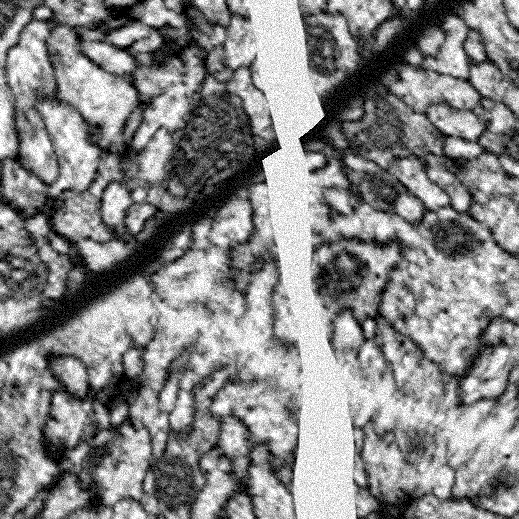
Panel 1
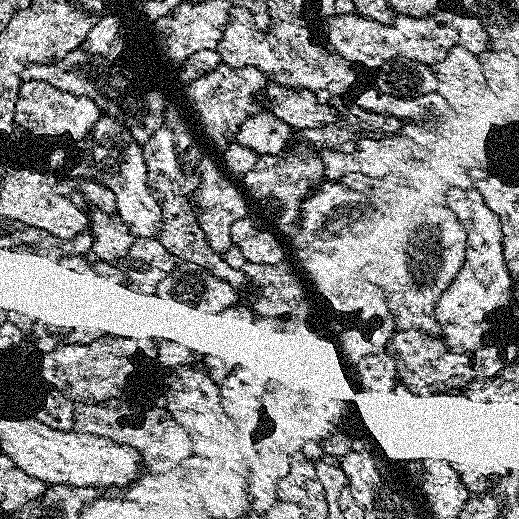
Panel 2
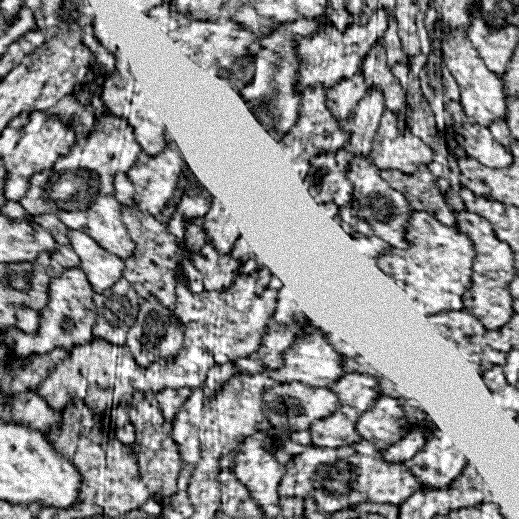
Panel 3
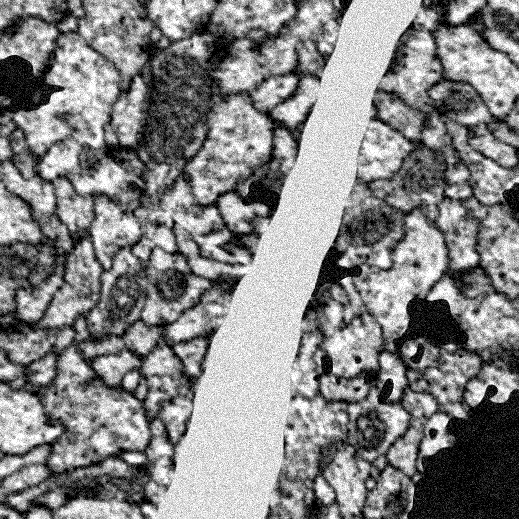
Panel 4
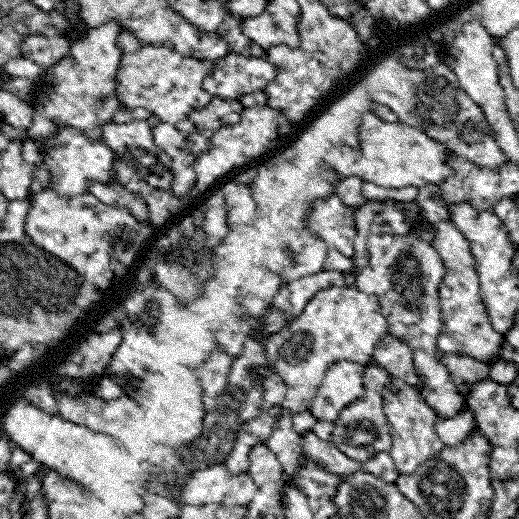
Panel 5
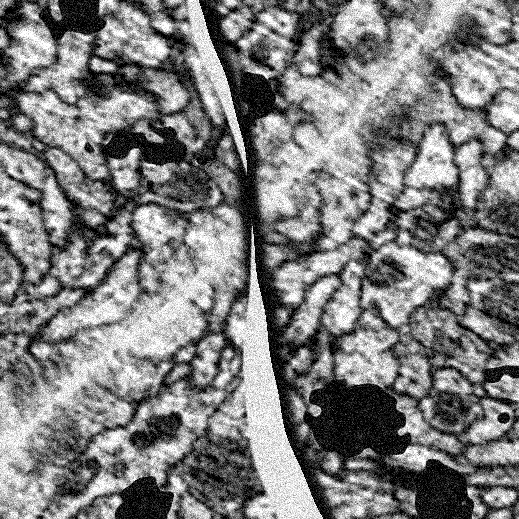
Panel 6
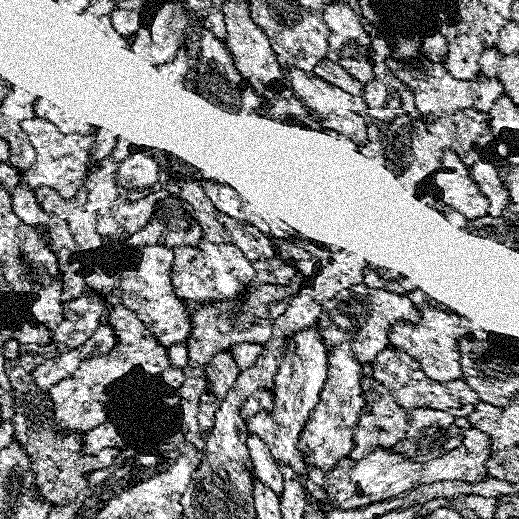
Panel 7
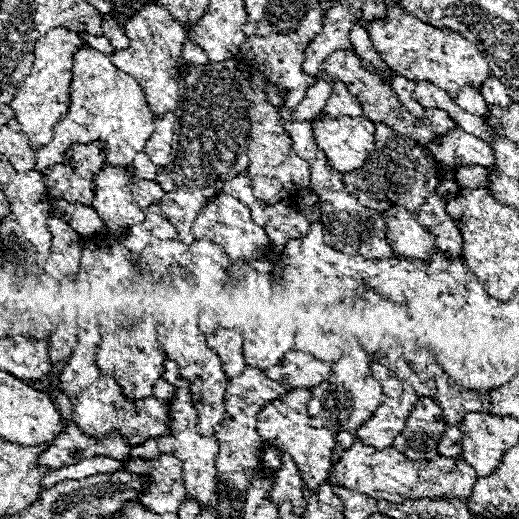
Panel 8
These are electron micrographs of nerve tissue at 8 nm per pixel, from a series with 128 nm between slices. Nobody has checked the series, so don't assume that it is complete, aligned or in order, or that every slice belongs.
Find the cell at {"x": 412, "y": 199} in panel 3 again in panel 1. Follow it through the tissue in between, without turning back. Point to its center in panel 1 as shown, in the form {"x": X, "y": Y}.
{"x": 395, "y": 126}

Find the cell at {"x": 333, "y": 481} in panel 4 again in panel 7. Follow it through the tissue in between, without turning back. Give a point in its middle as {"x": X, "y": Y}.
{"x": 301, "y": 378}

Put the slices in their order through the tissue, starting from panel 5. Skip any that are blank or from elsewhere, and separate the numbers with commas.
5, 2, 3, 4, 8, 1, 7, 6

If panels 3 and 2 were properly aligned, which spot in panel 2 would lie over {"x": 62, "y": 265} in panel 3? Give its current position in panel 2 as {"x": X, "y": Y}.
{"x": 74, "y": 230}

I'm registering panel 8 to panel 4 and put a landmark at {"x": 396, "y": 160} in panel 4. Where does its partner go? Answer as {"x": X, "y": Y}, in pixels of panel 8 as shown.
{"x": 371, "y": 161}

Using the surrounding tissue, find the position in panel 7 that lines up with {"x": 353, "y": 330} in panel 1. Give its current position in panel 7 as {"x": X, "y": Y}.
{"x": 344, "y": 364}

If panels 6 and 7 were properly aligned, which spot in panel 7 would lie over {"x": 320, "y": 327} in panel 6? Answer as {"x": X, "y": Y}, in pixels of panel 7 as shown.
{"x": 289, "y": 359}

